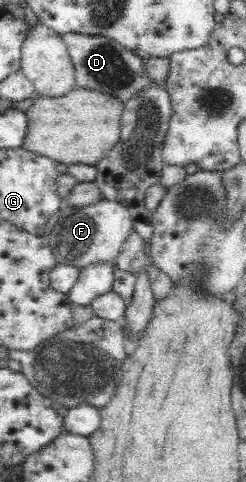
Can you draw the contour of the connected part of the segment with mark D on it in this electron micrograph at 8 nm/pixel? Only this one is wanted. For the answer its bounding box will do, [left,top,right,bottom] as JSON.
[62,33,153,104]

